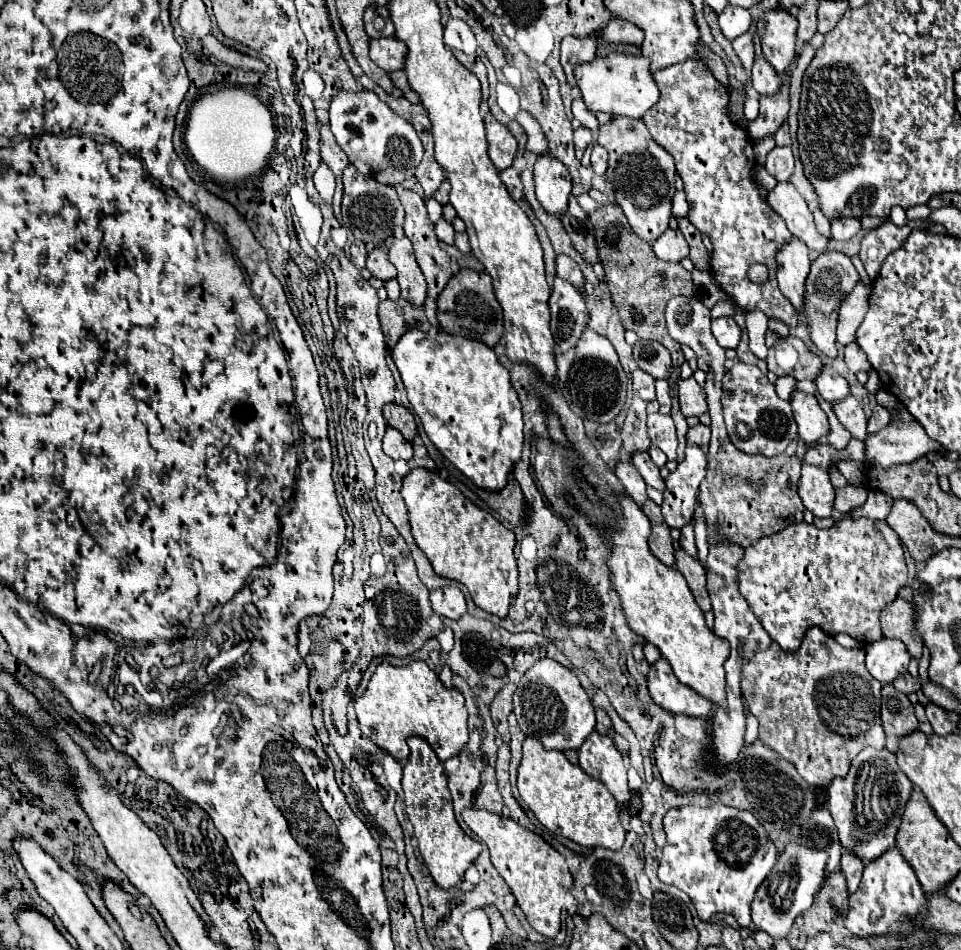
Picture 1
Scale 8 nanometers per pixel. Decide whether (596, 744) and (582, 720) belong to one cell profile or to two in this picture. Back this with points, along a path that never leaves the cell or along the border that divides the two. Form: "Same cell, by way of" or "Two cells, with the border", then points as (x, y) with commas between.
Two cells, with the border (578, 751), (582, 747), (582, 744), (584, 744), (584, 742), (588, 739), (588, 736), (590, 736), (590, 734), (592, 734), (592, 732), (595, 731)

